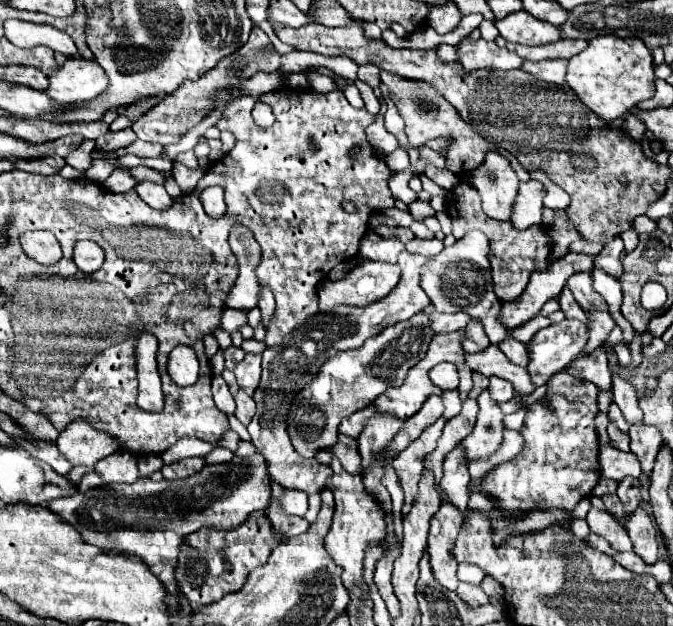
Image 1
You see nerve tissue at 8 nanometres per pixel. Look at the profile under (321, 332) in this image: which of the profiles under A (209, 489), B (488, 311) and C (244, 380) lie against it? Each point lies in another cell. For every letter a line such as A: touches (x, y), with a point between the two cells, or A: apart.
A: touches (267, 465)
B: touches (420, 285)
C: touches (260, 375)

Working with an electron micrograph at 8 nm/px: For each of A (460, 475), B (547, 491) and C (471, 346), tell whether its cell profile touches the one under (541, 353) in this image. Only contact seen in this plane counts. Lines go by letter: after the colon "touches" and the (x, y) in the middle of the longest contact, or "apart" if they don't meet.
A: apart
B: touches (554, 374)
C: apart

